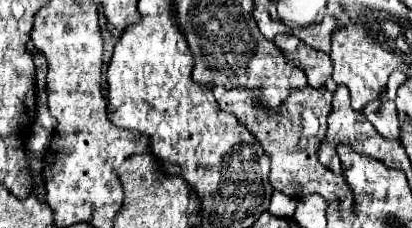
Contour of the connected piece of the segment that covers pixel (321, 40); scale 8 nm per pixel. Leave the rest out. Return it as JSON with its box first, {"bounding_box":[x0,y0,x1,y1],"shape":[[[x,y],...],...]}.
{"bounding_box":[303,19,335,53],"shape":[[[327,19],[327,21],[319,23],[319,25],[309,25],[309,27],[305,29],[303,41],[305,41],[309,47],[313,47],[313,49],[319,49],[319,51],[323,51],[323,53],[329,53],[333,25],[335,25],[333,19]]]}

